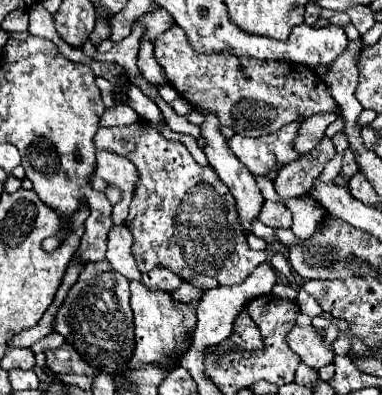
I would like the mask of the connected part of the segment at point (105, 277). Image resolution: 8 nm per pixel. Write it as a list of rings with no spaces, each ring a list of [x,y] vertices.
[[[108,261],[86,263],[54,317],[54,331],[64,335],[66,343],[72,345],[88,365],[98,365],[100,371],[118,375],[134,355],[134,321],[128,297],[128,279],[114,271]]]

